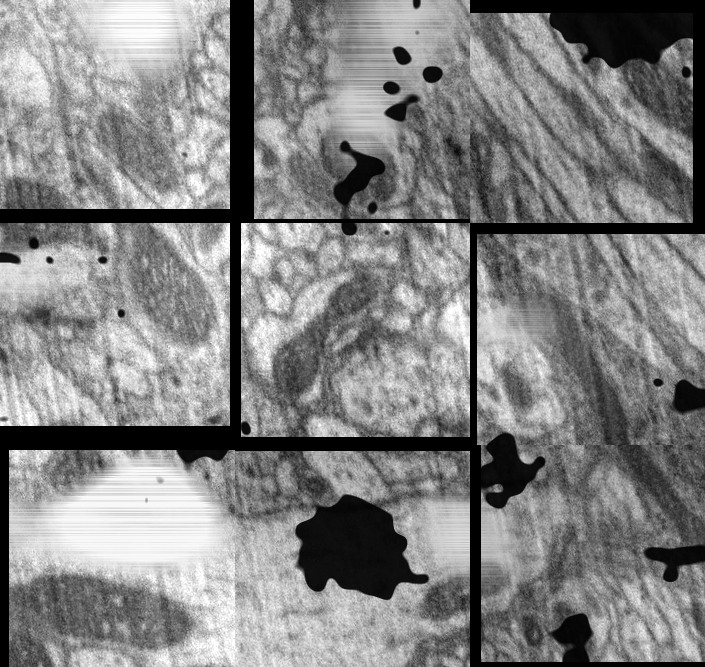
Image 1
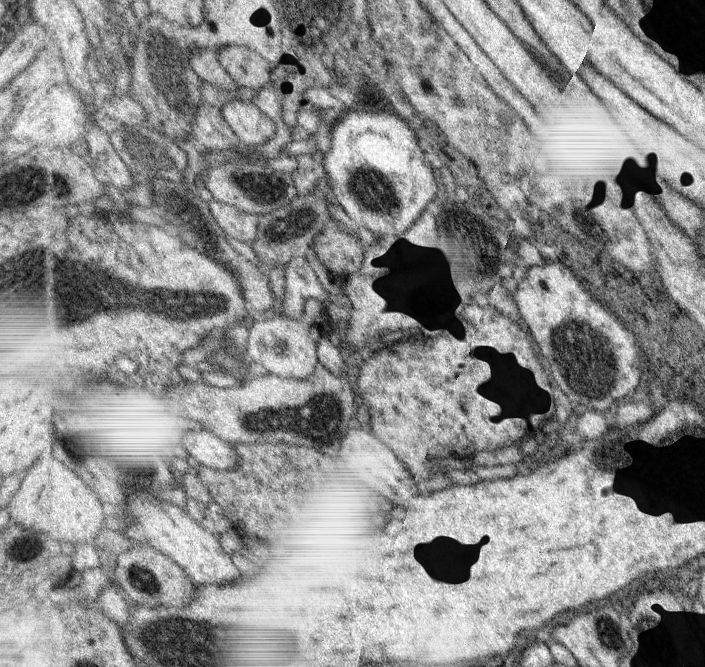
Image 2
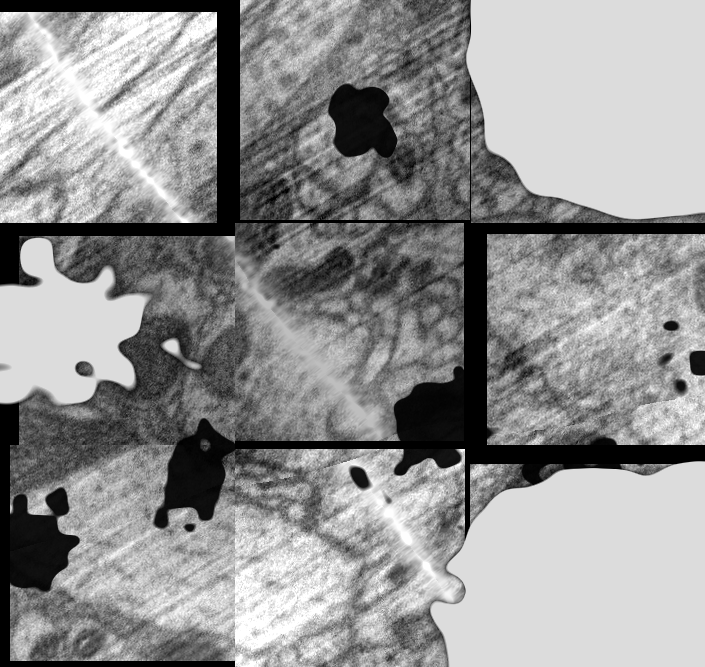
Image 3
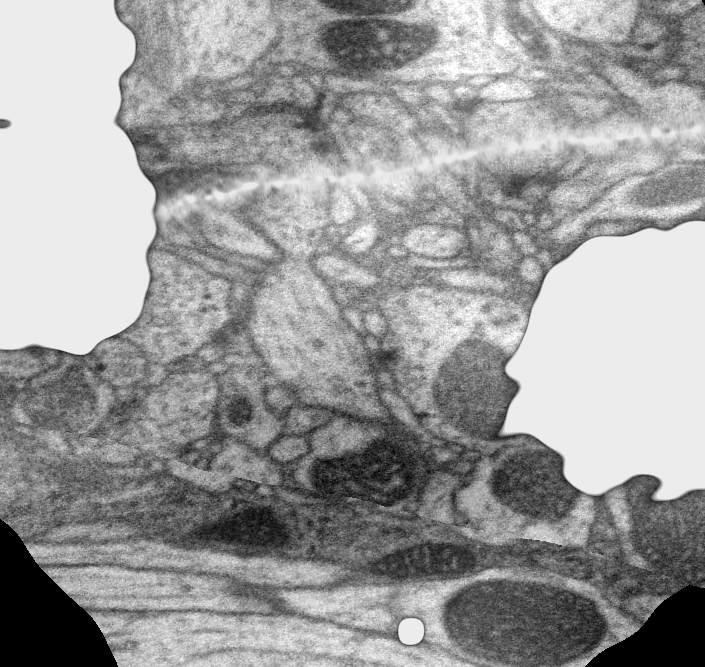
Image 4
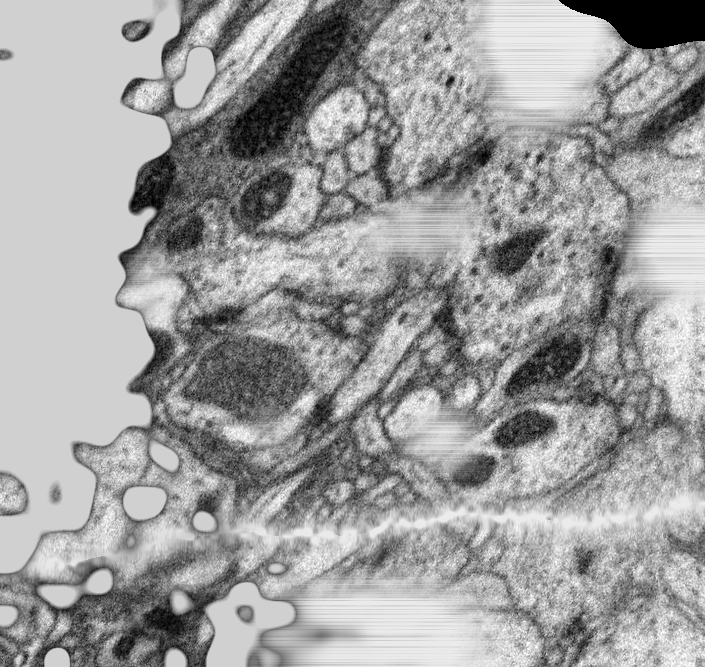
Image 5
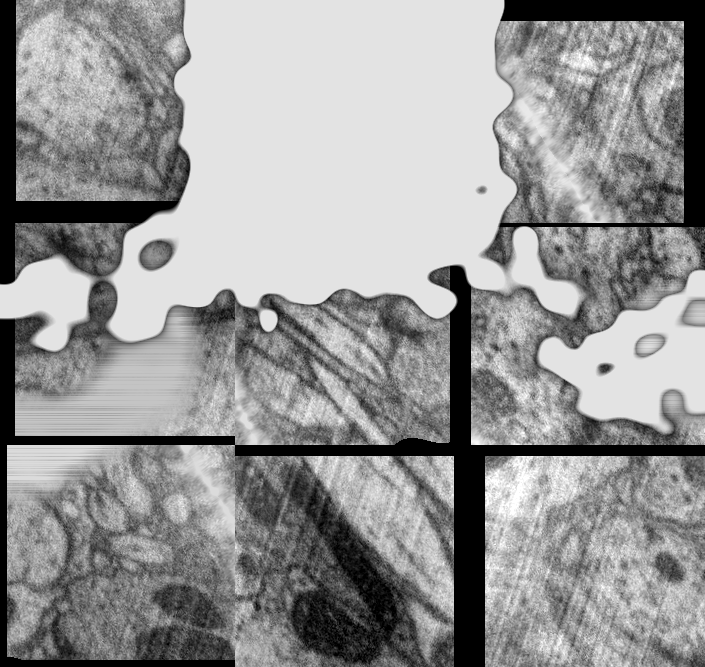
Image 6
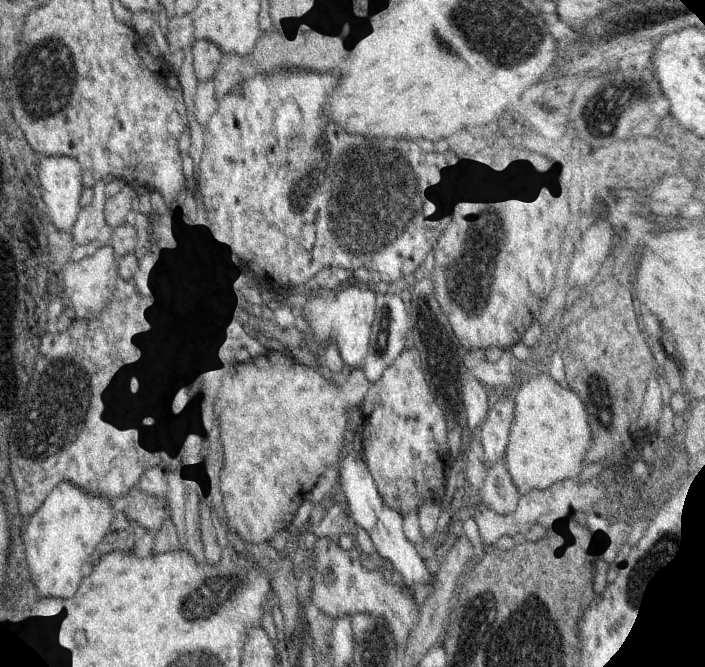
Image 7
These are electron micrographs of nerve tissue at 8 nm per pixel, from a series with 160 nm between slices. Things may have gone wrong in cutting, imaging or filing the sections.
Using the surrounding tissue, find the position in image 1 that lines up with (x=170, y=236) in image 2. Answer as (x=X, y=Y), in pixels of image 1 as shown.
(x=124, y=172)

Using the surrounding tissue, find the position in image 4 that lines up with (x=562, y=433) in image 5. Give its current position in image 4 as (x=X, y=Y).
(x=353, y=116)

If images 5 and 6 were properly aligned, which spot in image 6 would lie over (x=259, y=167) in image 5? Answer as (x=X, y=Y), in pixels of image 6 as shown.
(x=250, y=556)

